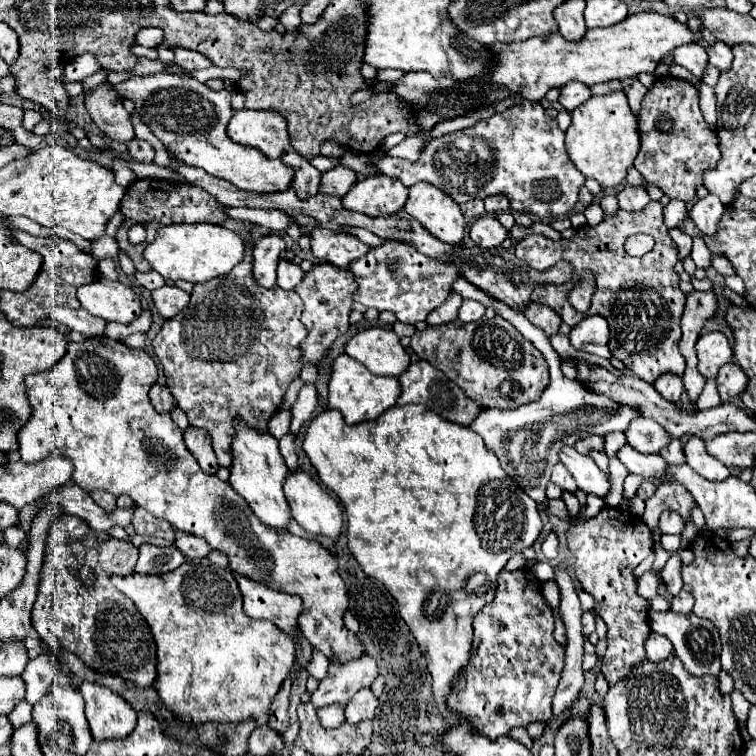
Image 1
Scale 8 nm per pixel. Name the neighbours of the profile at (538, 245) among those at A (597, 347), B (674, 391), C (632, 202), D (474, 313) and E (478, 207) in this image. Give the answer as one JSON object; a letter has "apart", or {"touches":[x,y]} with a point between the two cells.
{"A":{"touches":[608,328]},"B":{"touches":[667,373]},"C":{"touches":[634,210]},"D":"apart","E":"apart"}

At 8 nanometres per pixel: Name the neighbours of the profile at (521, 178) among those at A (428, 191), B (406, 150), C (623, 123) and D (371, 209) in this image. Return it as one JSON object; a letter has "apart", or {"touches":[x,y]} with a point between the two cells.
{"A":{"touches":[437,188]},"B":{"touches":[405,158]},"C":{"touches":[571,158]},"D":{"touches":[397,179]}}

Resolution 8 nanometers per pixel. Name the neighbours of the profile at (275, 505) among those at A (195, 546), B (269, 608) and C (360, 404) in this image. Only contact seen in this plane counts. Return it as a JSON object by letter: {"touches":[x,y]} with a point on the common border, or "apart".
{"A":"apart","B":"apart","C":"apart"}

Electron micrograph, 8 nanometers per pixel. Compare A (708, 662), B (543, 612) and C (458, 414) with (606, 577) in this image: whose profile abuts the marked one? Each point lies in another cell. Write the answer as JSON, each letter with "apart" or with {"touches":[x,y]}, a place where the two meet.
{"A":{"touches":[649,622]},"B":"apart","C":"apart"}

